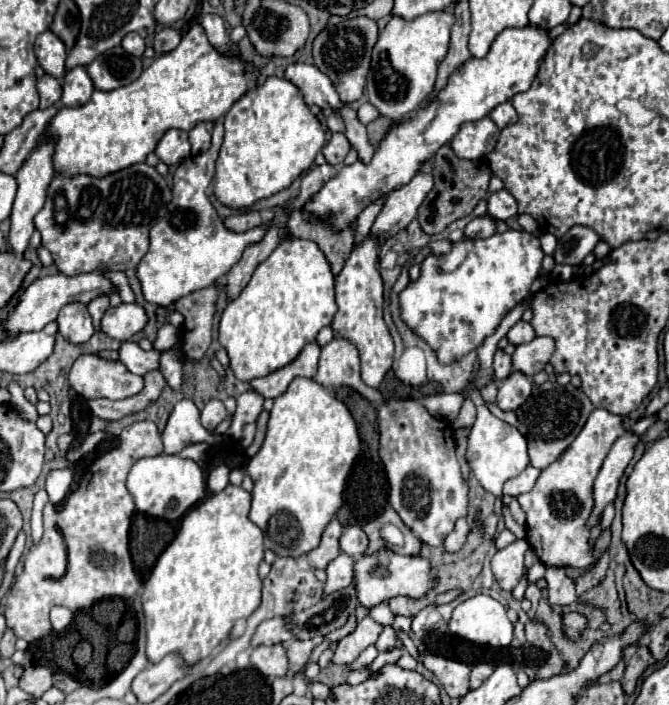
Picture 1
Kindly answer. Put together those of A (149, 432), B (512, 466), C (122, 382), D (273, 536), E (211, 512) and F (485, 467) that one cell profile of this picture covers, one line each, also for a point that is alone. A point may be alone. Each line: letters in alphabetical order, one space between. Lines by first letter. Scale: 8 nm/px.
A
B F
C
D
E

